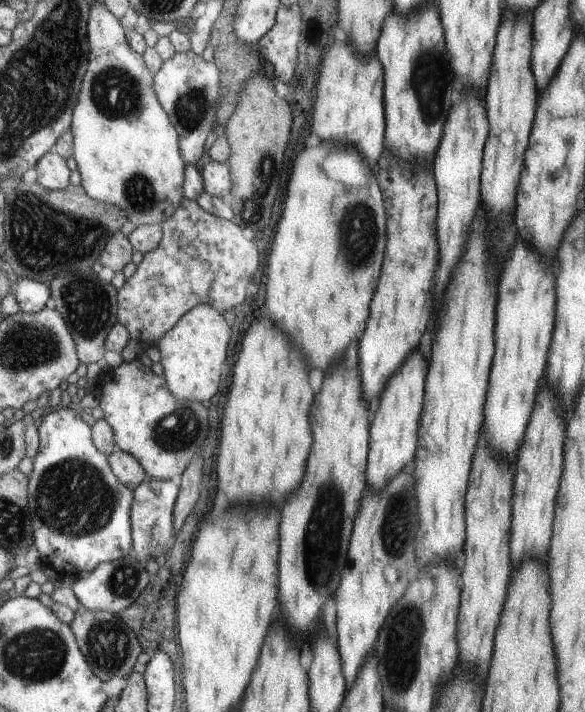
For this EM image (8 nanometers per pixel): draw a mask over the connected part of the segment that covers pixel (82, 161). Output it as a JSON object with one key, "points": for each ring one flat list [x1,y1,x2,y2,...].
{"points":[[92,4,88,20,92,47,90,66,83,76,70,128,74,136,73,157,81,174,81,184,90,198,122,208,127,213,127,220,136,227,160,225,180,207,186,162,180,152,179,133,156,96,154,75,148,70,143,56,131,47,119,19,107,5]]}

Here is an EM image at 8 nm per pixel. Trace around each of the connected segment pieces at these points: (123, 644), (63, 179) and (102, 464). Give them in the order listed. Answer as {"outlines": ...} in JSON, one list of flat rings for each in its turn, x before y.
{"outlines":[[[80,607,75,611,74,620,69,624,76,642,86,657,88,666,100,680,110,680,114,676,120,678,130,675,134,671,136,658,143,652,140,648,138,634,115,614,88,610]],[[51,150,36,163,36,183,52,191,66,188,70,180,70,168,66,159]],[[74,404,72,406,64,407,58,406,56,410,49,410,45,412,43,420,38,426,40,435,40,448,38,454,33,458,33,470,29,475,28,482,28,502,30,512,32,514,32,540,38,552,40,552,40,562,43,568,54,568,60,576,66,574,73,574,75,576,84,575,90,571,94,571,100,564,108,561,120,560,128,554,130,546,132,546,132,523,131,523,131,504,134,502,134,492,128,485,125,485,119,477,115,475,114,470,111,468,110,459,100,452,96,444,92,444,93,436,90,436,90,426,80,418,78,414,78,407]]]}

